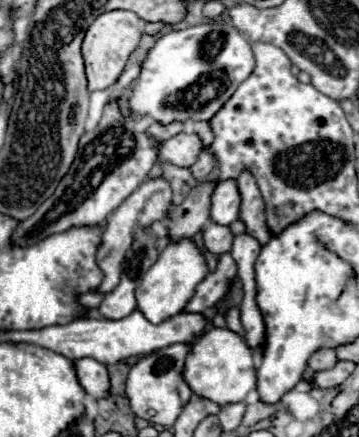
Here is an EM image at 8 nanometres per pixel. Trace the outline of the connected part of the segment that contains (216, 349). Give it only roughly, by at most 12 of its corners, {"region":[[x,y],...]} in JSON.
{"region":[[211,328],[189,344],[183,380],[219,406],[255,390],[245,340]]}

